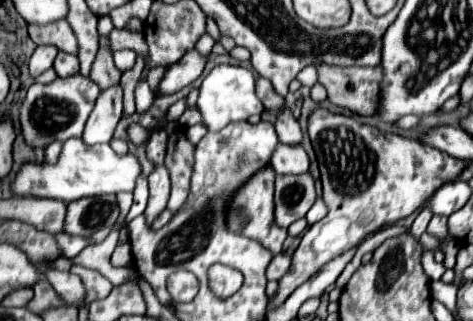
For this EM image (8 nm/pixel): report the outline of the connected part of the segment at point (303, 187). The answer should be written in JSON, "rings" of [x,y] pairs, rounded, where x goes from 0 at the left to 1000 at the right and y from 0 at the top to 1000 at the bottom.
{"rings":[[[594,542],[581,561],[581,692],[607,710],[632,679],[645,679],[670,617],[666,561],[645,542]]]}

